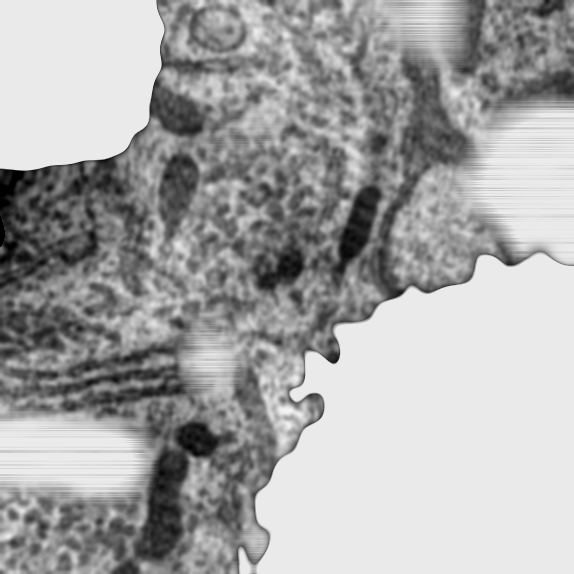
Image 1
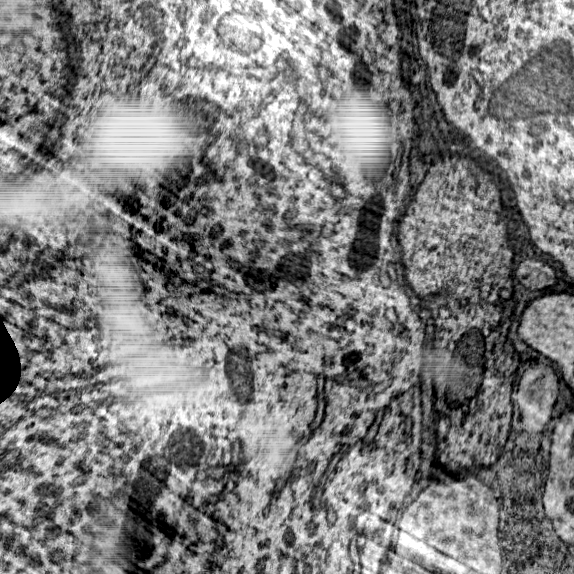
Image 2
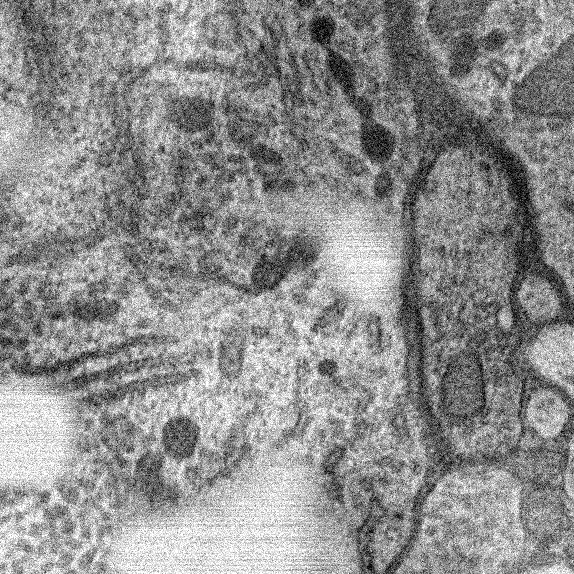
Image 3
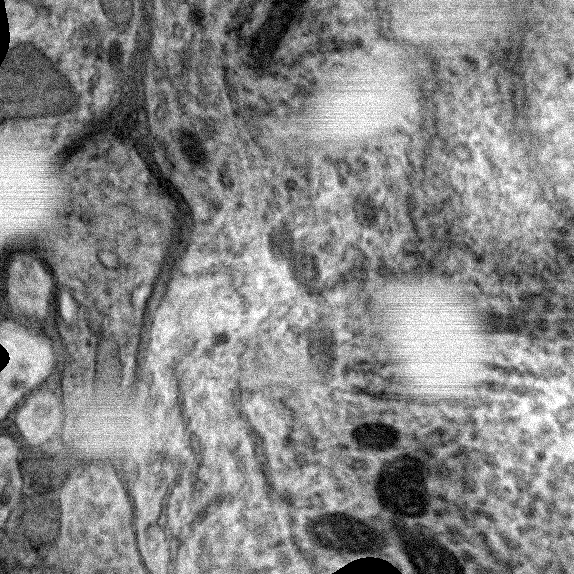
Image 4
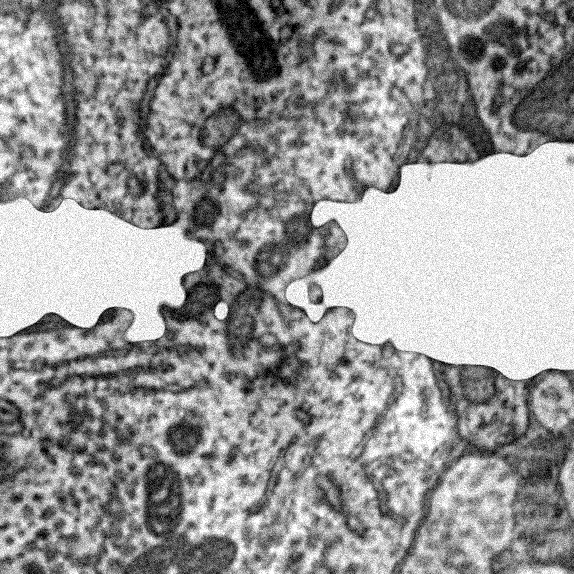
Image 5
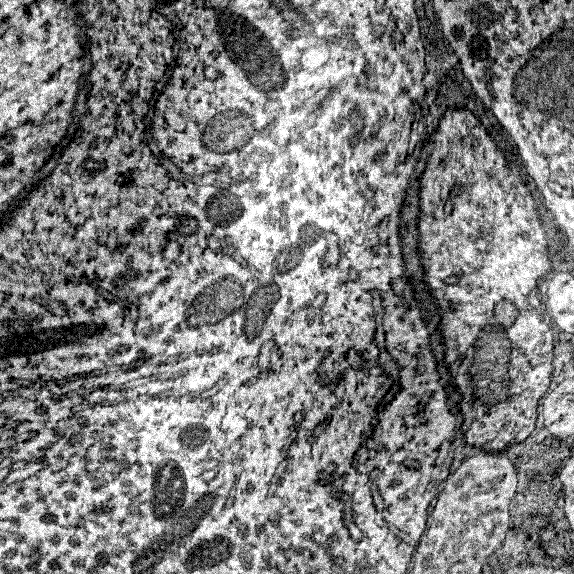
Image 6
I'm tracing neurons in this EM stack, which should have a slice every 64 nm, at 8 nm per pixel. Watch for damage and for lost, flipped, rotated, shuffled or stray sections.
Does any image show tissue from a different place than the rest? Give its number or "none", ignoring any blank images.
none

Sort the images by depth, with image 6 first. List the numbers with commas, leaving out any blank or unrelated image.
6, 5, 4, 3, 2, 1

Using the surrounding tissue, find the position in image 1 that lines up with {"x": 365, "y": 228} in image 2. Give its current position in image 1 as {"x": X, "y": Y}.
{"x": 359, "y": 212}

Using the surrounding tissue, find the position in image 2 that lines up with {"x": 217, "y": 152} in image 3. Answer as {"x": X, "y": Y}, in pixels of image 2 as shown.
{"x": 215, "y": 156}

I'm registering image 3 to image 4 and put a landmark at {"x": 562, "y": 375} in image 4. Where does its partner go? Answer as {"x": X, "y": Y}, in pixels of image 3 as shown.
{"x": 13, "y": 369}

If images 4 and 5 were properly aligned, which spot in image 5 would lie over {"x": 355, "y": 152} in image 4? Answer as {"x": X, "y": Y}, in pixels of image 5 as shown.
{"x": 205, "y": 167}

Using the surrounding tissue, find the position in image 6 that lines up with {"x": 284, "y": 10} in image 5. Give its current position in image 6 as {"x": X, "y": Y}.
{"x": 288, "y": 17}

